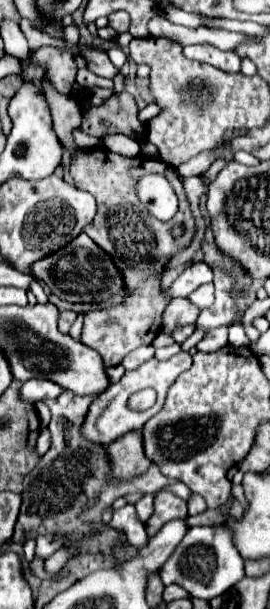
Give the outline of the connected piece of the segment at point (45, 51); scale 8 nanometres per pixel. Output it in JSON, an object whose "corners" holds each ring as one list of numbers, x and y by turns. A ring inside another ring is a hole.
{"corners":[[71,24,64,28,64,50,49,46,41,47,30,57,32,64,45,68,45,74,51,78,53,86,63,94,71,94,76,81,74,45,77,44,77,38,77,26]]}

